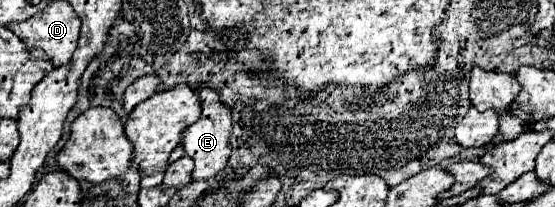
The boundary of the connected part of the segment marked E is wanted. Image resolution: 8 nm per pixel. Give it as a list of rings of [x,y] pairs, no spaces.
[[[200,85],[198,87],[198,95],[200,95],[200,103],[202,103],[202,117],[190,125],[190,129],[186,129],[184,139],[182,139],[182,147],[186,151],[186,155],[190,155],[196,163],[192,177],[194,179],[208,179],[214,177],[218,171],[222,171],[230,159],[230,129],[232,129],[232,121],[230,121],[230,109],[220,101],[218,93],[208,87],[208,85]]]

